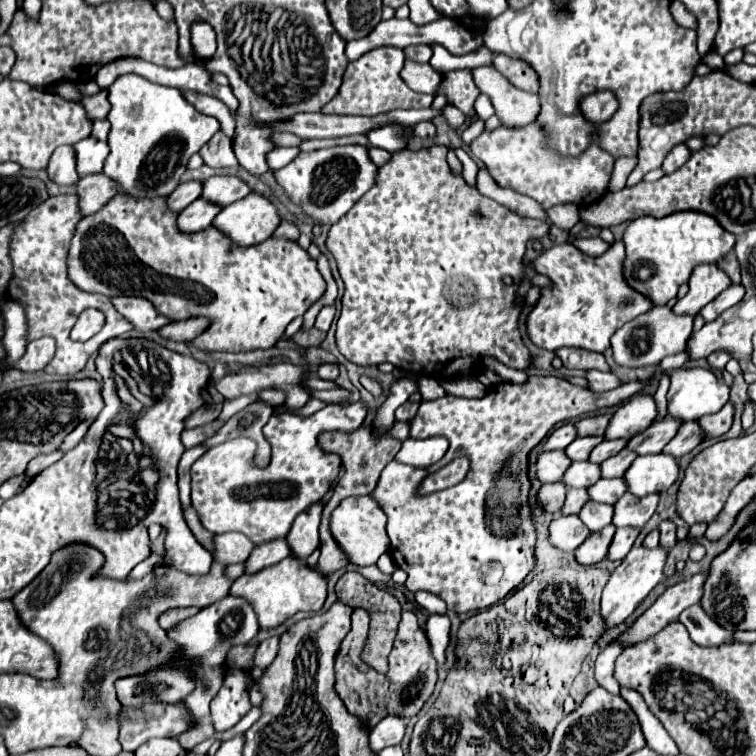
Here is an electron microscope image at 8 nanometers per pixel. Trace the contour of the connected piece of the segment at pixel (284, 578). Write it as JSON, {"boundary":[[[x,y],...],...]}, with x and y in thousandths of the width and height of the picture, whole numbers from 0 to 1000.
{"boundary":[[[376,738],[373,743],[354,749],[339,759],[323,759],[315,767],[310,767],[304,788],[323,791],[339,810],[344,833],[360,833],[370,825],[376,825],[384,815],[392,810],[421,810],[431,794],[431,762],[426,762],[421,754],[413,754],[402,746],[402,741],[394,738]]]}

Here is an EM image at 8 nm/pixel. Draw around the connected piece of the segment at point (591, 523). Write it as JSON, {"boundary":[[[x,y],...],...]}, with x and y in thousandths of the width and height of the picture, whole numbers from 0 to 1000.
{"boundary":[[[775,664],[765,680],[765,685],[772,690],[772,696],[780,704],[794,704],[799,696],[810,690],[812,669],[794,667],[794,664]]]}

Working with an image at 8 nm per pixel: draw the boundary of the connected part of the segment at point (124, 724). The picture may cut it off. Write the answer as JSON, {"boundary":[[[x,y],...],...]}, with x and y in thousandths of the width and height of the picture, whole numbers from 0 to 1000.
{"boundary":[[[196,931],[190,939],[169,939],[159,950],[159,984],[164,992],[180,992],[198,976],[222,976],[246,968],[254,947],[243,934]]]}

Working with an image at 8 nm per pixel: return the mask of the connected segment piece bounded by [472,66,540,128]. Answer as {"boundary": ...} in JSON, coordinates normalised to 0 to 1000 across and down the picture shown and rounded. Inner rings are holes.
{"boundary":[[[653,87],[627,90],[624,98],[635,122],[651,132],[656,153],[669,169],[690,169],[709,159],[709,151],[714,148],[712,124],[683,119]]]}

